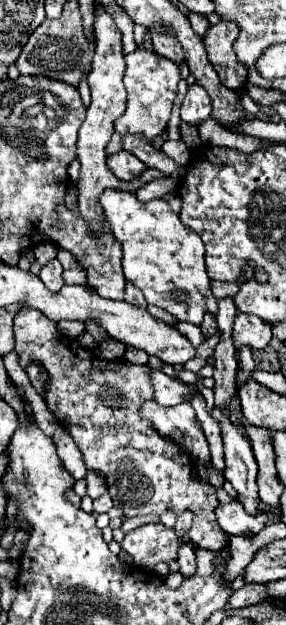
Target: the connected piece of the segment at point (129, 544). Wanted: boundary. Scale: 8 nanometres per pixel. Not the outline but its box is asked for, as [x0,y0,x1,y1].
[121,522,199,570]

